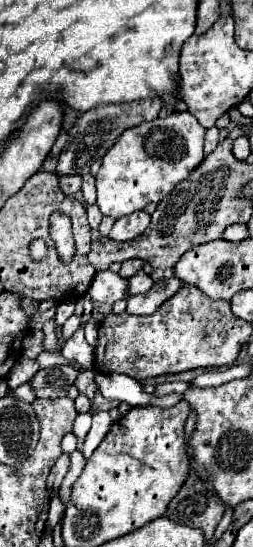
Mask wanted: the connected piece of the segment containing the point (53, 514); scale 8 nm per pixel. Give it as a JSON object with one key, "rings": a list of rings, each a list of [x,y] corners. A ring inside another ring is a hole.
{"rings":[[[53,495],[53,497],[51,497],[49,519],[47,519],[47,529],[49,529],[49,531],[53,531],[53,527],[59,523],[59,519],[63,517],[63,511],[65,511],[65,503],[61,501],[59,495]]]}

